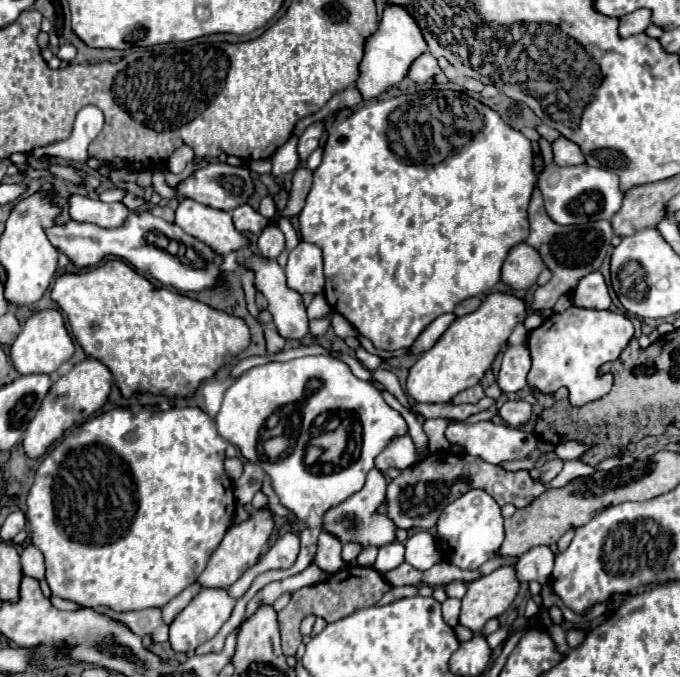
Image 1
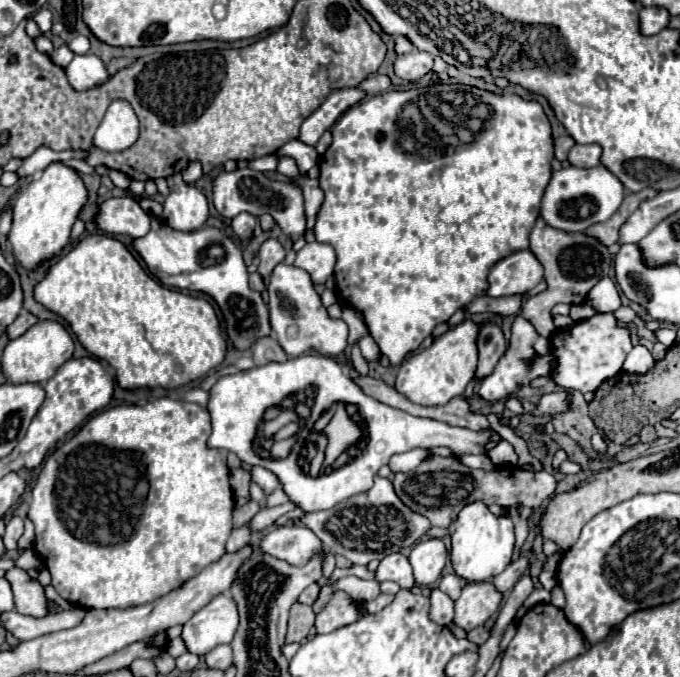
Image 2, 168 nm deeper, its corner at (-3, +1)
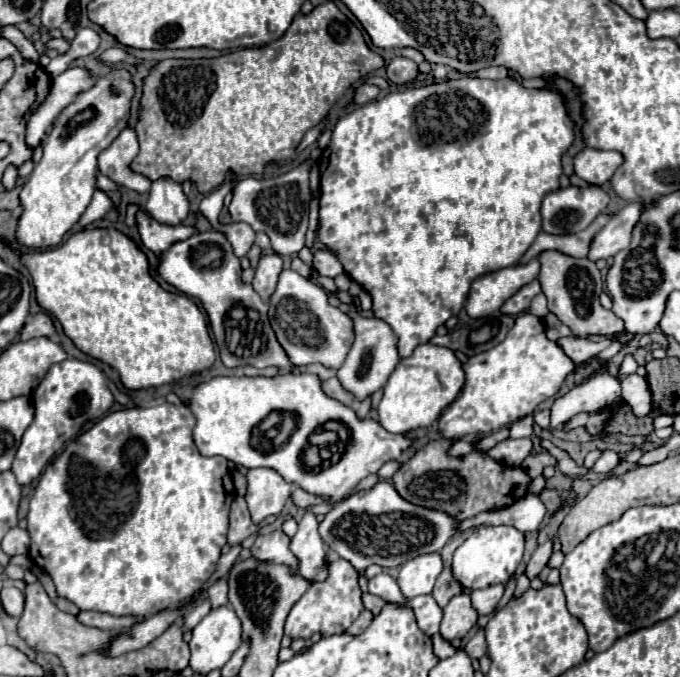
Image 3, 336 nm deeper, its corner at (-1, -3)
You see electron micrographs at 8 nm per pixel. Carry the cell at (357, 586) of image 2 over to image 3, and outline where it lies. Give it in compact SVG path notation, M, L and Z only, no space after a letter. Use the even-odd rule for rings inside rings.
M365 592L365 594L363 594L363 604L365 604L365 608L367 608L373 616L377 616L387 602L385 602L383 598L379 598L379 596L371 596L371 594Z

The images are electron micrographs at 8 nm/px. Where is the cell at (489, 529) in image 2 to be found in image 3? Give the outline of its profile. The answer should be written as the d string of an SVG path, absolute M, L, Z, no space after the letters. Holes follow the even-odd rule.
M513 526L475 528L453 554L453 574L465 586L465 590L487 588L491 584L505 584L521 562L523 544L525 544L523 534Z

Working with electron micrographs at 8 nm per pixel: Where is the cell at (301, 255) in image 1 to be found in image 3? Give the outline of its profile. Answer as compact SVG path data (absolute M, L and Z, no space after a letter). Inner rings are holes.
M317 250L313 256L313 266L321 276L329 276L329 278L335 278L337 274L343 272L343 264L329 250Z

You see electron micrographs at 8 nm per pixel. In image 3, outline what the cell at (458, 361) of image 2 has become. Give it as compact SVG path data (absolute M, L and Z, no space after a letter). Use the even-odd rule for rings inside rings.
M435 344L417 346L409 358L403 358L397 364L395 372L389 376L383 388L383 398L377 408L379 424L387 432L403 436L425 428L439 418L439 414L453 402L453 398L457 398L463 382L465 374L461 374L461 362L455 358L453 350Z

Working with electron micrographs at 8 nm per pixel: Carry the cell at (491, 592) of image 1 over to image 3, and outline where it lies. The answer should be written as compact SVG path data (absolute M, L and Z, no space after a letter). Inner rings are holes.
M465 592L465 594L459 594L457 598L451 598L451 602L443 608L439 634L445 640L465 638L469 630L475 626L475 622L477 622L477 612L469 602L469 592Z

